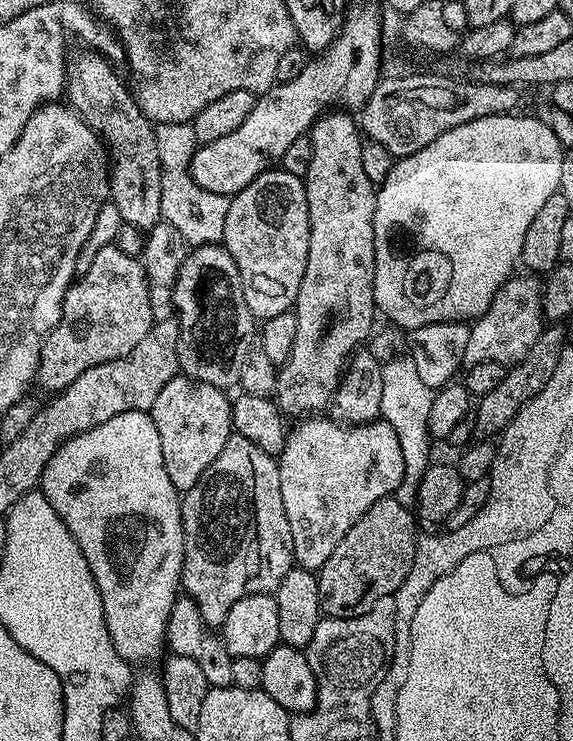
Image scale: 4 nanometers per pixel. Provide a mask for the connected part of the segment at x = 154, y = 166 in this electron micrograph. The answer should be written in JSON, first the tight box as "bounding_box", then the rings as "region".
{"bounding_box":[66,54,161,230],"region":[[[88,54],[92,56],[76,56],[67,61],[66,64],[66,100],[70,105],[73,112],[76,113],[77,116],[80,117],[81,120],[84,121],[85,124],[88,125],[89,128],[92,129],[93,132],[96,133],[97,136],[100,137],[104,142],[105,149],[108,153],[108,158],[110,161],[110,171],[108,173],[108,190],[110,193],[110,202],[114,206],[118,206],[118,214],[122,214],[122,218],[124,219],[125,224],[129,224],[130,226],[138,226],[142,230],[149,230],[156,223],[160,222],[161,219],[161,173],[159,170],[159,160],[158,160],[158,151],[157,151],[157,143],[155,141],[155,132],[156,129],[151,120],[147,120],[142,114],[142,110],[138,106],[135,99],[132,97],[132,93],[130,91],[129,85],[127,83],[124,84],[120,81],[120,76],[115,72],[113,65],[109,63],[105,57],[99,54]]]}

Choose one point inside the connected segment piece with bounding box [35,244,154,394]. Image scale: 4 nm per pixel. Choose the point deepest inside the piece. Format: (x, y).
(106, 311)

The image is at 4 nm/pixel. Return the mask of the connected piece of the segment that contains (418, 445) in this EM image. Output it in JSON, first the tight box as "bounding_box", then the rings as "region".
{"bounding_box":[380,356,434,507],"region":[[[396,356],[385,361],[382,366],[382,397],[380,414],[384,422],[398,434],[399,446],[403,456],[403,480],[394,493],[402,505],[415,507],[418,486],[422,476],[432,463],[430,444],[432,437],[429,430],[429,414],[432,408],[434,390],[422,381],[410,356]]]}

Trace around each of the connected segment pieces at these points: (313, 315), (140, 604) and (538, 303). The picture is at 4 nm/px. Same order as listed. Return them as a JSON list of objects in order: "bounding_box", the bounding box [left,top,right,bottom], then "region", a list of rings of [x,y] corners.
[{"bounding_box":[274,110,378,418],"region":[[[328,110],[312,125],[310,139],[310,170],[302,178],[310,214],[310,250],[294,305],[298,334],[290,358],[277,371],[274,397],[288,418],[320,414],[331,405],[344,369],[363,345],[360,343],[373,335],[372,323],[378,320],[374,298],[374,210],[378,188],[366,178],[362,167],[362,129],[351,111]]]},{"bounding_box":[38,412,184,665],"region":[[[127,412],[110,418],[110,422],[102,422],[94,426],[88,432],[77,436],[71,436],[50,458],[46,470],[42,474],[38,485],[39,491],[54,506],[54,510],[68,529],[74,534],[86,562],[90,566],[90,572],[94,574],[94,582],[98,586],[98,594],[102,594],[102,610],[106,618],[106,630],[110,630],[110,638],[114,642],[114,650],[129,665],[148,664],[151,660],[161,659],[160,651],[165,651],[167,634],[167,622],[170,618],[171,608],[174,606],[178,593],[181,591],[180,575],[184,569],[184,531],[182,530],[182,503],[181,493],[176,491],[174,482],[170,482],[170,474],[166,474],[166,462],[162,462],[162,442],[158,439],[158,426],[154,426],[151,415],[148,412]]]},{"bounding_box":[464,274,546,366],"region":[[[532,274],[513,275],[494,294],[494,302],[470,327],[470,342],[466,342],[464,364],[477,364],[483,360],[502,362],[505,366],[517,364],[526,358],[526,350],[538,342],[538,334],[546,327],[542,306],[542,284]]]}]

